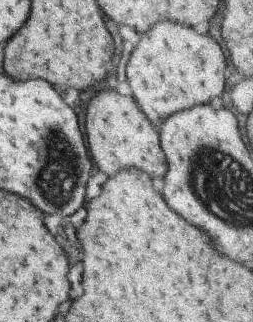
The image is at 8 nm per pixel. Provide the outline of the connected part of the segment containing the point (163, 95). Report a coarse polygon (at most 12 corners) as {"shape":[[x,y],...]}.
{"shape":[[163,21],[127,81],[149,121],[221,97],[217,41]]}

